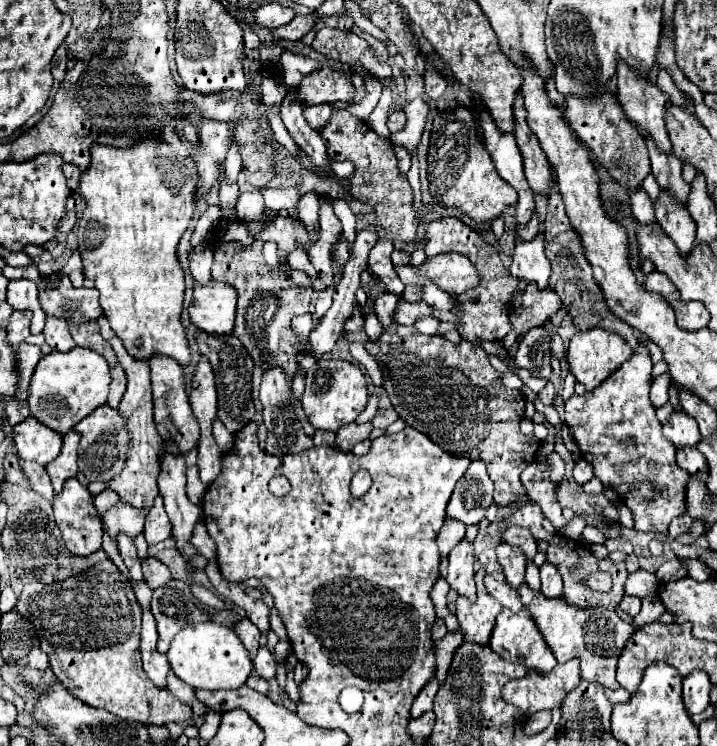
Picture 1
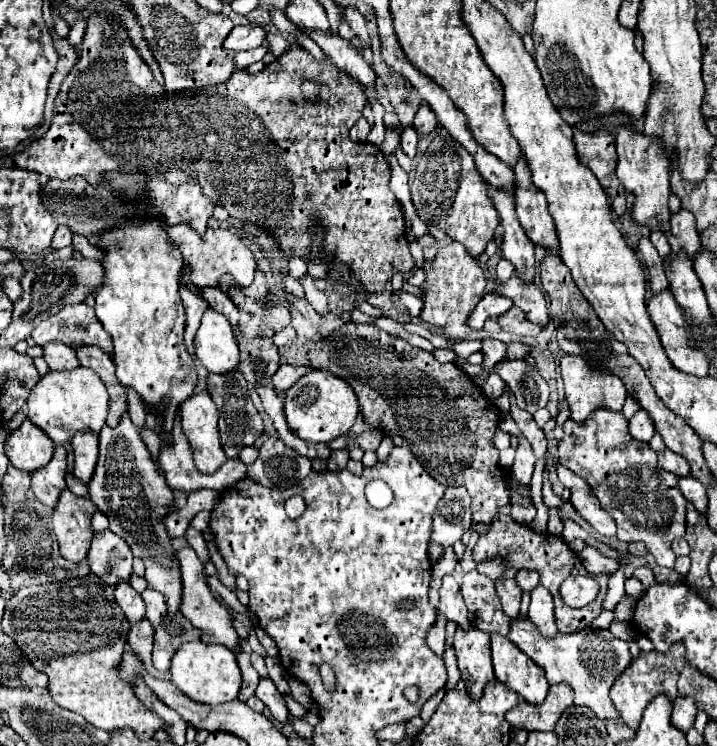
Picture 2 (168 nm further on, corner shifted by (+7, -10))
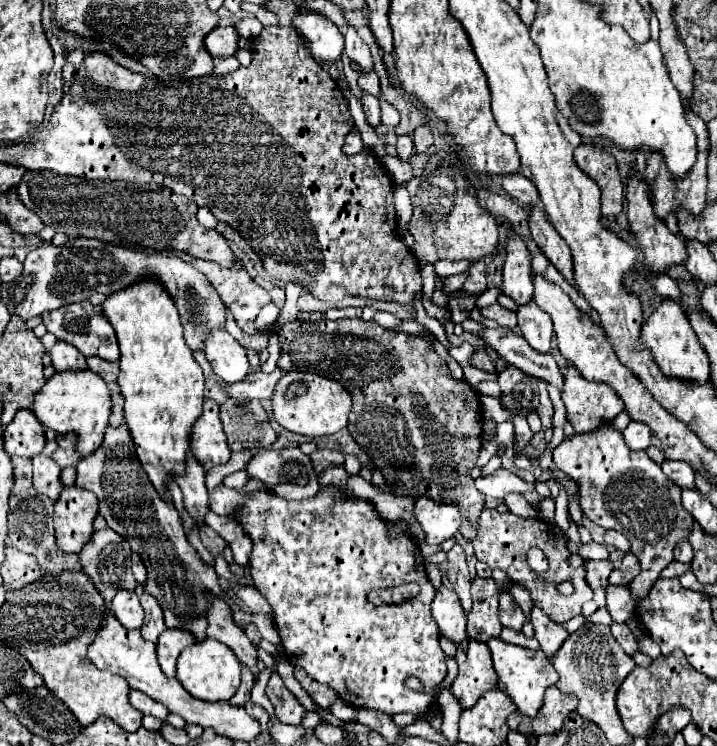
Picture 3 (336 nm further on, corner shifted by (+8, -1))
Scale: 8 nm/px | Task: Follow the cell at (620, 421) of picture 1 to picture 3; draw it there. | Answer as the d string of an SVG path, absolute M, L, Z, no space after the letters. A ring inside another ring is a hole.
M608 423L588 435L574 435L562 441L554 451L554 463L578 483L584 515L604 529L620 531L630 541L630 553L638 557L642 571L628 587L634 601L644 599L660 571L674 559L674 547L688 539L694 525L692 515L682 507L680 487L672 487L664 479L660 465L646 451L628 451L622 433Z

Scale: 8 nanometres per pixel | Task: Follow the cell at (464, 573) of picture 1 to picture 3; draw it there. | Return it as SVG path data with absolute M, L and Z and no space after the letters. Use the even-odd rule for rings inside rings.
M442 585L436 591L436 597L432 601L432 617L436 619L442 637L446 637L452 643L464 647L464 641L468 639L468 635L466 635L466 617L464 617L460 599L454 593L452 587Z

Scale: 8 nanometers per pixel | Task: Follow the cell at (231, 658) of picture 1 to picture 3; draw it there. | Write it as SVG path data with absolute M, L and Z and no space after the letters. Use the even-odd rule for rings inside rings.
M206 639L204 643L194 643L188 647L188 651L180 653L178 659L178 669L176 669L176 679L182 683L182 687L196 699L202 701L228 701L236 689L240 687L240 663L236 663L236 655L224 647L224 643Z

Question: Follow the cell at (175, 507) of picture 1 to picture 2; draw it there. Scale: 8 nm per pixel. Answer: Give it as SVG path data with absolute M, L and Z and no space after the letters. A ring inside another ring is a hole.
M185 546L185 548L179 548L175 552L175 556L179 560L181 580L183 580L183 598L181 598L179 610L191 620L191 624L195 628L201 630L201 640L203 642L217 642L217 644L223 644L223 646L227 646L231 650L239 650L239 646L237 646L239 636L231 626L231 614L211 596L209 586L205 582L205 574L203 574L203 564L201 564L197 552L193 548Z

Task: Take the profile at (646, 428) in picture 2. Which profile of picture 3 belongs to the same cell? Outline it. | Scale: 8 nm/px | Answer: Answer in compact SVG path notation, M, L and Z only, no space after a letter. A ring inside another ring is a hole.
M630 423L624 431L624 441L632 451L646 451L650 445L650 431L644 423Z

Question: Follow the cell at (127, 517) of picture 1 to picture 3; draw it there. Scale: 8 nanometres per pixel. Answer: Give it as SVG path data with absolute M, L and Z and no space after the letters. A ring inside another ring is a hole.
M102 529L102 531L94 531L92 539L84 545L84 549L80 551L80 565L82 571L92 579L94 587L100 591L100 595L104 597L104 605L110 609L112 597L120 591L134 591L136 589L136 579L132 575L130 569L130 553L132 549L128 547L128 541L124 541L116 531L112 529Z

